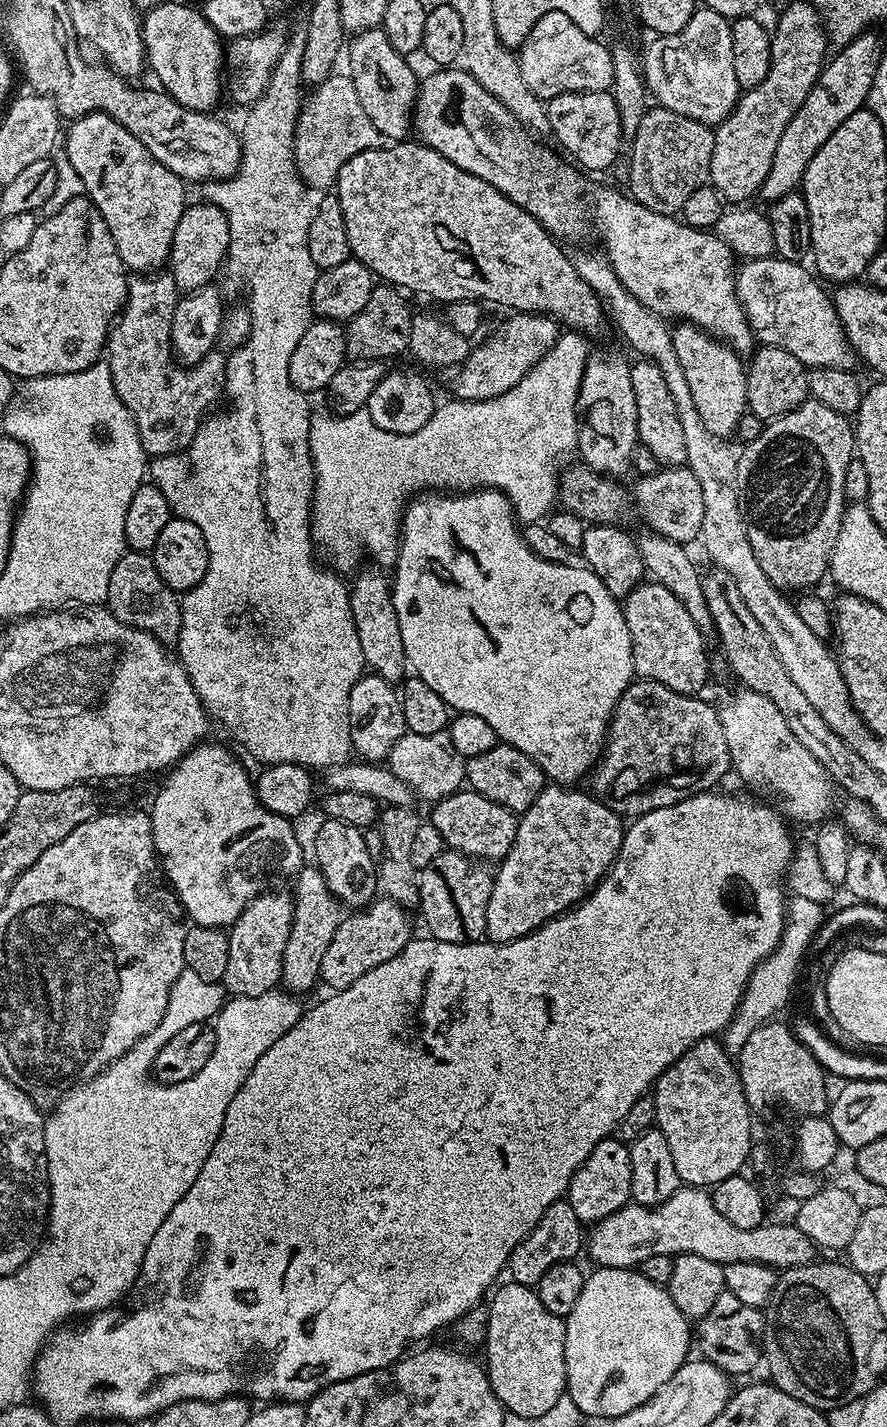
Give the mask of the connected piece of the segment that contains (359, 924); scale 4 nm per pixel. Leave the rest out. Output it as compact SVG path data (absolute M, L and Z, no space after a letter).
M387 898L373 899L371 904L345 915L338 930L334 930L334 938L330 938L330 946L326 946L320 980L328 983L332 990L348 988L358 982L362 974L370 974L374 966L390 962L390 958L394 958L413 939L412 920L408 916L411 915L402 905Z

